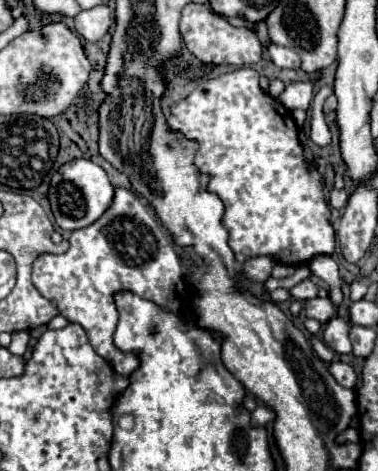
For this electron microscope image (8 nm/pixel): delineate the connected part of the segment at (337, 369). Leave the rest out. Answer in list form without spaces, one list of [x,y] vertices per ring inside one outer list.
[[[333,361],[329,365],[329,373],[335,377],[335,381],[339,381],[339,385],[343,387],[353,387],[357,377],[355,377],[355,371],[351,365],[347,363],[341,363],[341,361]]]

